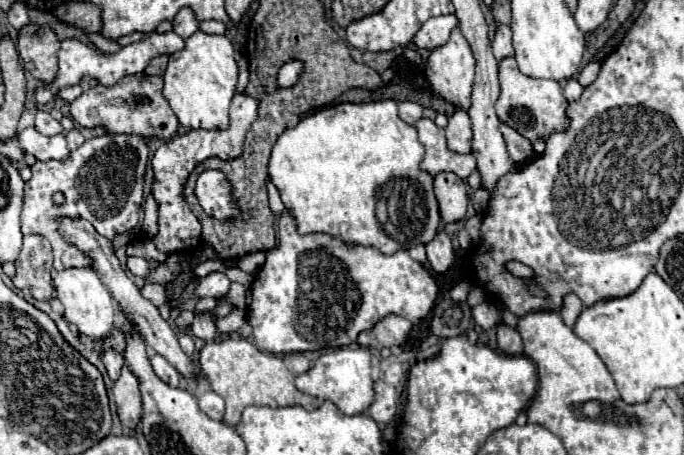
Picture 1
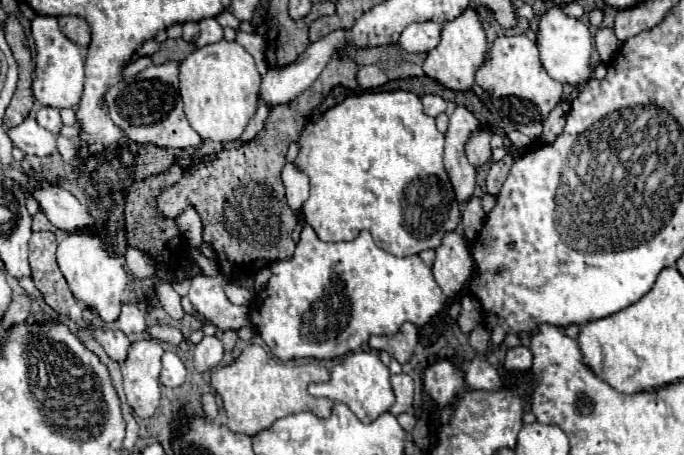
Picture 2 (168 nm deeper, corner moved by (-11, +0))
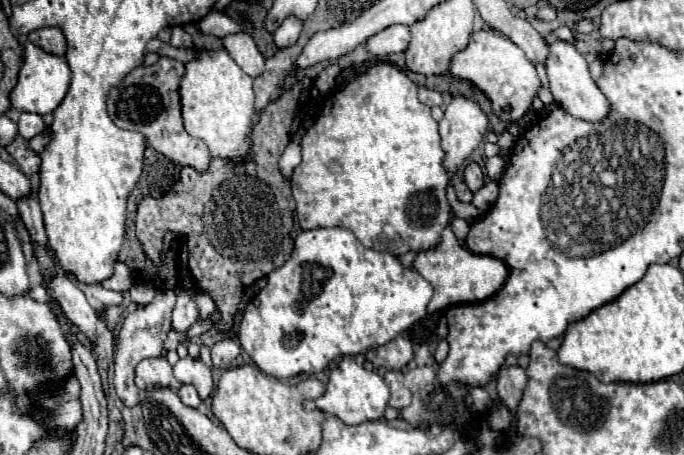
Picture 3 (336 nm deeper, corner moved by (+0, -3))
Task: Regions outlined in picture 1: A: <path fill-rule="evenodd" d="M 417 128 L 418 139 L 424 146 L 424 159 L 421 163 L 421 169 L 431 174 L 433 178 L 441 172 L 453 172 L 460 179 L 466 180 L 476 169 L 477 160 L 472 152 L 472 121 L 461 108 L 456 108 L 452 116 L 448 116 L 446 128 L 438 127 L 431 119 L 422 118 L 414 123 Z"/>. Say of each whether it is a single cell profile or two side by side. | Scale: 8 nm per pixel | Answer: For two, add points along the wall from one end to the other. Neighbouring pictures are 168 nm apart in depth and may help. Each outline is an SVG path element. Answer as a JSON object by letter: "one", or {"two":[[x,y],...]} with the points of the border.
{"A":{"two":[[444,128],[445,142],[448,148],[460,153],[472,152]]}}

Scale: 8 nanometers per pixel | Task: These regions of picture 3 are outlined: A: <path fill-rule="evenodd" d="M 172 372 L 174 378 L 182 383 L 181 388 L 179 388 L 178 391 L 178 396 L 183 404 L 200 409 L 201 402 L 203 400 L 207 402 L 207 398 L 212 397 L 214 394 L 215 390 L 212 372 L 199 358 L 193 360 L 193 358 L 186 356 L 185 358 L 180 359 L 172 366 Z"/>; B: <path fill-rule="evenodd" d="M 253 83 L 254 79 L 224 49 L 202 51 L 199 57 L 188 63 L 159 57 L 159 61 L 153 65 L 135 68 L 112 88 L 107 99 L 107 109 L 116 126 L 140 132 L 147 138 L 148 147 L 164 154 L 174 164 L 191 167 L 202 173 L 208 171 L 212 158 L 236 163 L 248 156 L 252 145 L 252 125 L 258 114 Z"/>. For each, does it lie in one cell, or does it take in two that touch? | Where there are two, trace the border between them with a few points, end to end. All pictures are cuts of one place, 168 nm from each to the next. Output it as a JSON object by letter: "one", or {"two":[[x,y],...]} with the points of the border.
{"A":{"two":[[182,383],[189,382],[202,400]]},"B":{"two":[[186,63],[179,82],[183,126],[206,145],[212,157]]}}

